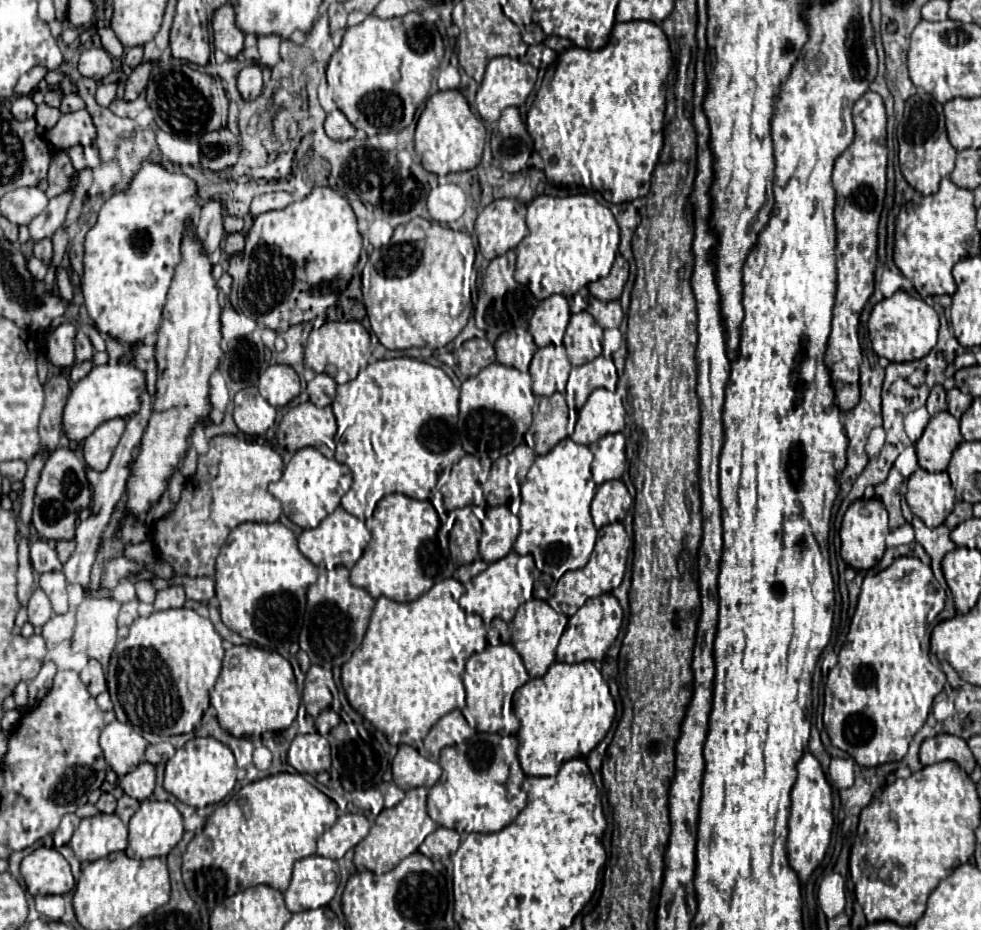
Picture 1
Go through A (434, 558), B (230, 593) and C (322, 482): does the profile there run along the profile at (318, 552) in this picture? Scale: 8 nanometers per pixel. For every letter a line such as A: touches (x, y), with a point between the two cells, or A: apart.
A: touches (366, 545)
B: touches (305, 556)
C: touches (322, 519)

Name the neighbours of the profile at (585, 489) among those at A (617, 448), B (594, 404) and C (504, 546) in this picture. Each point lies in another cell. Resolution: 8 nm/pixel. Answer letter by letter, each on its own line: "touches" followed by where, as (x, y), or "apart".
A: touches (590, 467)
B: touches (579, 443)
C: touches (519, 523)

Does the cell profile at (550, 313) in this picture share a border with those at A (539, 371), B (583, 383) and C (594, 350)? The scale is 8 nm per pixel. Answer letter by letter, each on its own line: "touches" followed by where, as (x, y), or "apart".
A: touches (549, 344)
B: apart
C: touches (565, 329)

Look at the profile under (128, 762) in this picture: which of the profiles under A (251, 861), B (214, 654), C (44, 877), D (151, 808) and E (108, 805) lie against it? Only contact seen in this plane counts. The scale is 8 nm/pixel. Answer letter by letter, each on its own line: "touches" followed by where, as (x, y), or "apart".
A: apart
B: touches (135, 726)
C: apart
D: apart
E: apart

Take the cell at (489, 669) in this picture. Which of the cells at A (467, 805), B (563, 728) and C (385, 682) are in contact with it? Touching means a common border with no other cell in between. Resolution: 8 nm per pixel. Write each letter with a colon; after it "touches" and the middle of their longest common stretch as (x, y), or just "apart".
A: touches (496, 733)
B: touches (513, 704)
C: touches (463, 672)

